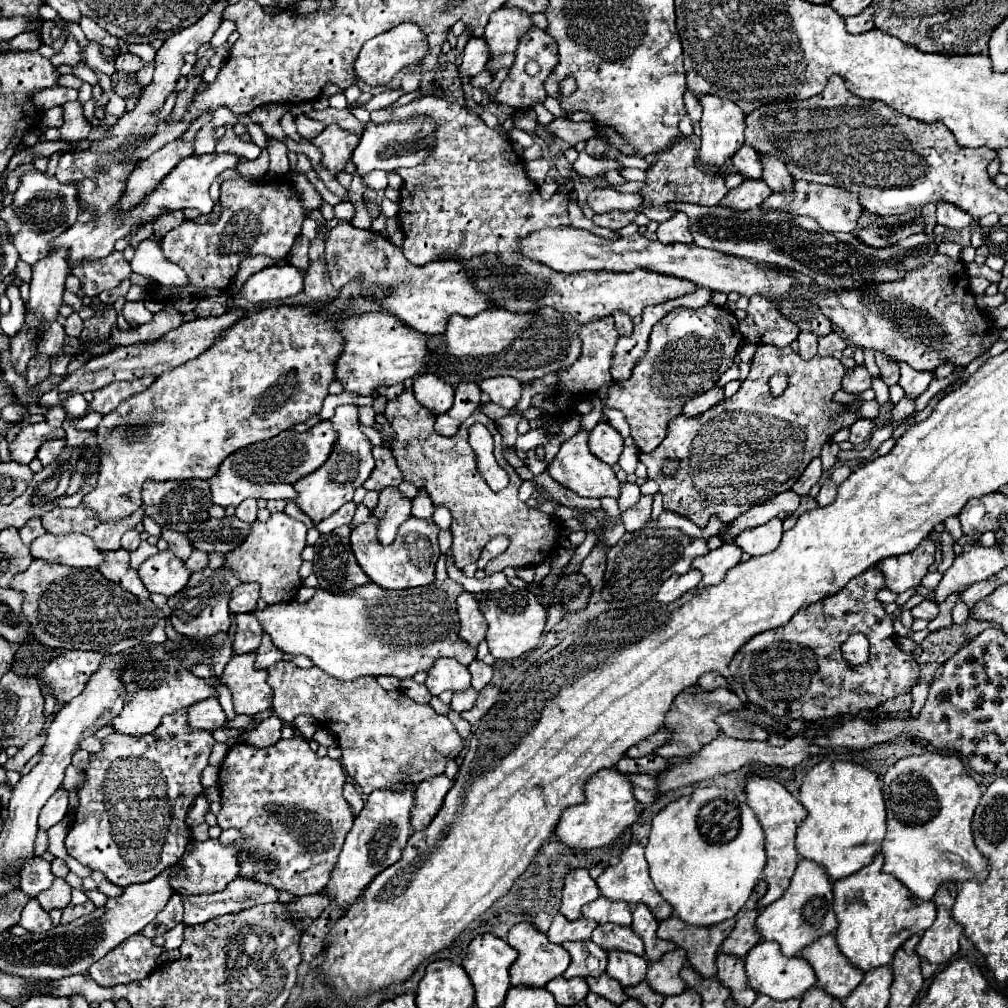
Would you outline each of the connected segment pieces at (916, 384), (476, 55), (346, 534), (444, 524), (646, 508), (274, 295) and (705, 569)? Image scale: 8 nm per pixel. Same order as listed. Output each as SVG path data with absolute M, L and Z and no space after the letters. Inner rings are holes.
M900 364L900 372L902 372L900 386L904 388L906 396L910 396L910 398L918 398L930 386L930 382L934 378L932 372L918 372L918 370L910 368L908 364Z
M470 38L466 48L464 48L464 62L460 66L460 70L468 72L470 76L476 76L478 72L484 70L486 62L490 60L490 50L486 50L486 42L482 38Z
M340 526L330 534L322 534L314 544L314 574L318 578L318 588L340 594L370 582L352 554L350 532L350 526Z
M438 506L432 514L432 520L434 524L440 528L440 530L448 530L450 528L450 512L444 508L444 506Z
M640 496L638 502L622 514L622 522L626 530L634 532L634 530L644 528L646 520L650 518L650 512L652 512L652 496Z
M270 266L252 274L240 292L238 298L246 302L268 302L290 298L302 292L302 272L294 266Z
M726 542L722 548L710 550L708 554L698 556L692 564L692 568L702 574L702 582L698 584L698 588L720 584L726 572L740 562L740 556L742 556L742 550L734 542Z

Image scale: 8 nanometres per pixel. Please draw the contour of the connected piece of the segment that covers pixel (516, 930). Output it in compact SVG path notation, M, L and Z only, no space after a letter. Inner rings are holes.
M520 922L520 924L512 926L508 932L508 944L518 952L518 958L514 960L514 964L510 968L510 984L512 986L526 984L532 988L542 988L544 984L548 984L548 980L562 976L570 964L568 952L562 946L552 944L546 938L546 934L536 930L534 924L530 924L530 922Z

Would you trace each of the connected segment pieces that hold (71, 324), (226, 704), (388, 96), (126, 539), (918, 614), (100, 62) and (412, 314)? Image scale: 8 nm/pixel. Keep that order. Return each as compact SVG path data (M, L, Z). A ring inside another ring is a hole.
M74 312L74 314L70 314L68 318L66 318L66 324L64 324L64 330L66 330L66 334L68 336L80 336L80 332L82 332L82 328L84 328L84 322L82 322L82 318L78 316L78 312Z
M222 682L218 687L218 693L218 700L226 714L227 721L234 719L237 714L234 712L231 693Z
M396 88L396 90L386 90L386 92L382 92L382 94L378 94L378 96L374 96L370 102L366 102L366 104L360 104L360 102L354 102L354 104L350 104L350 108L366 108L368 112L374 112L374 110L380 110L380 108L386 108L386 106L390 106L390 104L394 104L400 96L404 96L406 92L402 90L402 88Z
M130 530L130 532L126 532L126 534L122 536L122 548L126 548L128 552L136 550L138 544L140 544L140 534L138 534L136 530Z
M924 600L922 604L912 608L912 616L922 620L934 620L938 616L938 604L934 604L932 600Z
M90 42L88 50L82 54L82 58L84 58L84 64L86 64L88 68L98 68L100 72L104 72L104 74L108 74L108 76L114 74L114 64L108 62L108 60L102 56L100 44Z
M348 222L338 224L328 232L326 238L326 264L330 280L336 290L346 286L352 278L362 276L362 290L366 292L372 284L390 284L394 292L382 300L382 306L396 314L402 322L424 334L442 334L446 322L452 314L466 318L476 316L478 312L490 310L494 302L474 288L474 274L470 268L454 260L430 262L424 266L410 264L402 254L402 248L394 246L382 234L372 230L358 230Z

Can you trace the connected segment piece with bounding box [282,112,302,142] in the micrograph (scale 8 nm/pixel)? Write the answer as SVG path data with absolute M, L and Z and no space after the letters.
M288 112L288 114L284 114L282 116L282 130L284 130L284 134L288 136L288 138L292 138L294 142L300 142L302 140L302 136L296 132L296 128L294 128L294 116Z

